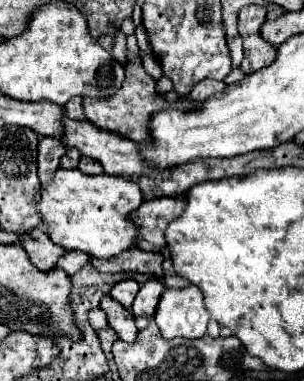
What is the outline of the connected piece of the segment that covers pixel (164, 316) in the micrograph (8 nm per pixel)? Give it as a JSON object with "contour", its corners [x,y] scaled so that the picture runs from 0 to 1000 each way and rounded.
{"contour":[[[645,751],[599,761],[546,756],[526,777],[507,840],[539,887],[664,887],[691,824],[671,808],[664,766]]]}

